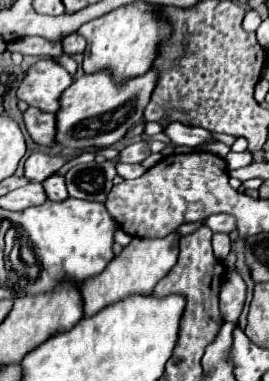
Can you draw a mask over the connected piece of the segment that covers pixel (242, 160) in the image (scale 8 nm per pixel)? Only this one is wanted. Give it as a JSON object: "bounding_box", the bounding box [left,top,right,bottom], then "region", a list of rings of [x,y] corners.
{"bounding_box":[225,151,253,169],"region":[[[229,151],[229,155],[225,157],[225,161],[227,161],[227,167],[229,167],[229,169],[239,169],[239,167],[245,167],[245,165],[253,163],[253,157],[251,157],[249,151],[245,151],[245,153]]]}

